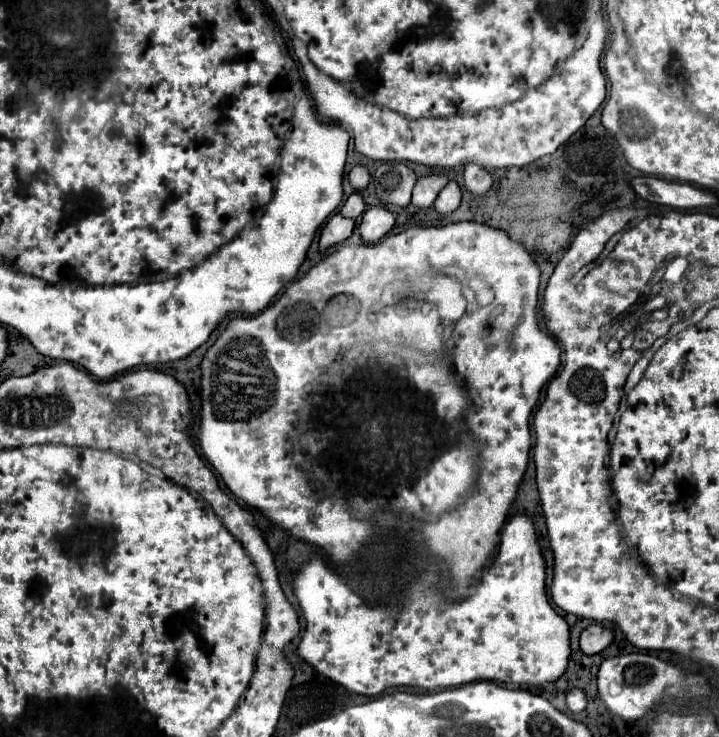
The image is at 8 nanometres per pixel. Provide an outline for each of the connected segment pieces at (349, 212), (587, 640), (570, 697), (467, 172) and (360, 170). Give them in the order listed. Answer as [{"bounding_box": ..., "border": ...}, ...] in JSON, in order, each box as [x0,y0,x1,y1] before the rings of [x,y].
[{"bounding_box":[340,193,366,219],"border":[[[352,193],[352,195],[346,199],[346,203],[342,205],[340,215],[342,215],[342,217],[348,217],[348,219],[358,219],[358,217],[364,213],[364,209],[366,209],[366,205],[364,205],[364,201],[362,201],[362,195],[360,195],[360,193]]]},{"bounding_box":[580,623,614,655],"border":[[[590,623],[580,635],[580,649],[586,655],[594,655],[604,651],[612,641],[614,641],[612,629],[604,627],[602,623]]]},{"bounding_box":[566,689,586,713],"border":[[[572,689],[568,695],[566,695],[566,705],[572,713],[580,713],[586,709],[586,695],[582,689]]]},{"bounding_box":[464,163,492,195],"border":[[[472,163],[464,169],[464,185],[474,195],[486,195],[486,191],[492,187],[492,177],[486,169]]]},{"bounding_box":[348,165,370,191],"border":[[[356,165],[356,167],[352,167],[352,171],[348,173],[348,179],[350,179],[350,185],[352,185],[356,191],[364,191],[364,189],[368,187],[370,175],[368,175],[366,167]]]}]

